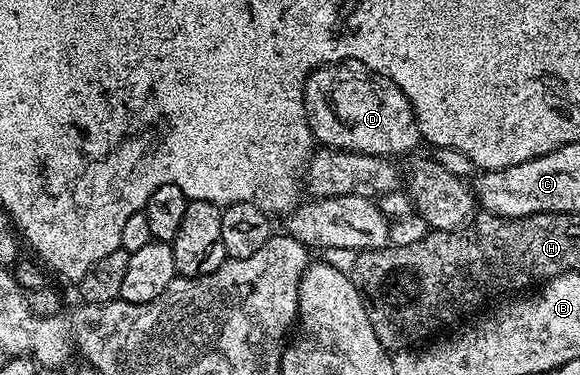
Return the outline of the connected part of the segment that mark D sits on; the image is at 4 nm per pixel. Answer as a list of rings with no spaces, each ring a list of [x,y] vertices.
[[[346,59],[311,70],[305,83],[305,111],[315,140],[330,149],[399,157],[420,143],[418,120],[406,94],[389,79],[372,77],[362,62]]]

